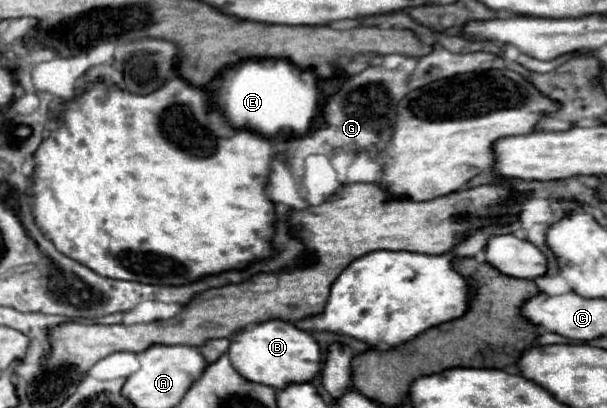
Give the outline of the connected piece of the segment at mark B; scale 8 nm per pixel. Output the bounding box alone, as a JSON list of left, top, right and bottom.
[228,320,322,390]

